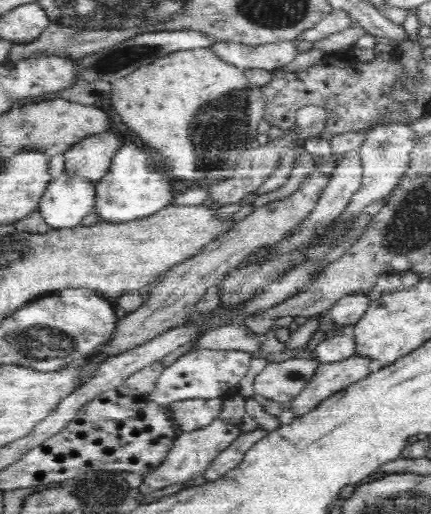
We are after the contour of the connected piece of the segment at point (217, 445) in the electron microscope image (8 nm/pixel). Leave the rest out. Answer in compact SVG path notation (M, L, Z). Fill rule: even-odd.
M219 417L205 427L196 428L195 431L180 432L179 437L175 439L174 446L171 447L166 462L157 470L154 470L153 473L141 475L143 482L138 487L138 492L145 495L146 493L153 493L155 489L161 489L168 485L177 488L179 483L183 483L190 477L200 475L209 468L210 464L214 462L227 447L233 445L233 443L245 433L246 432L238 428L236 424L225 422Z

